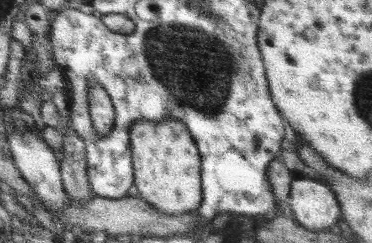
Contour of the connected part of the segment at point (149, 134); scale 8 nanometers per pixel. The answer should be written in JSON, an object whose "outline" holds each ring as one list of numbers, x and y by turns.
{"outline":[[176,118,160,122,138,120,130,126,134,167,134,186,148,204,166,214,196,211,204,190,200,190,200,156,189,128]]}

